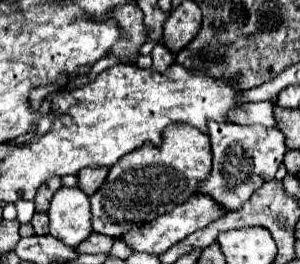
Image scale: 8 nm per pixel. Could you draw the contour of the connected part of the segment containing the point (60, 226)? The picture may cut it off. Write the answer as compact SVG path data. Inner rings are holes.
M60 187L48 211L50 235L68 247L78 247L92 233L90 199L78 187Z

